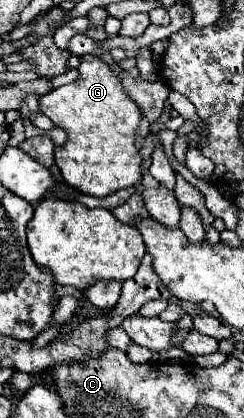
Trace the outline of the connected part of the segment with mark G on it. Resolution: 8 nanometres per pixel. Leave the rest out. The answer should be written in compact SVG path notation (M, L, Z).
M82 55L82 63L80 63L78 71L80 71L80 77L74 83L56 87L48 95L40 97L40 111L44 115L48 115L54 125L62 127L68 133L64 147L54 149L56 165L66 181L66 185L70 185L82 193L94 195L94 197L106 197L110 193L116 193L118 189L136 185L138 179L142 179L142 175L144 175L142 173L142 155L136 145L138 125L142 121L142 115L140 115L140 107L136 107L136 103L132 103L132 99L128 99L128 93L124 91L120 77L96 55Z

